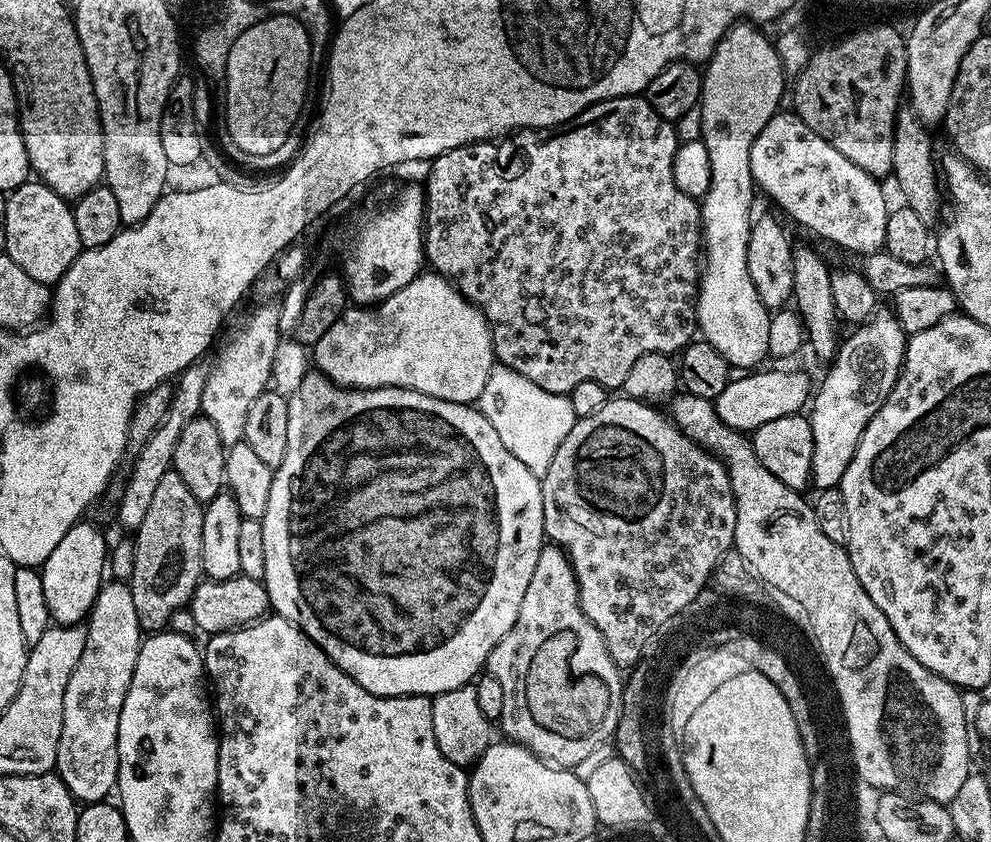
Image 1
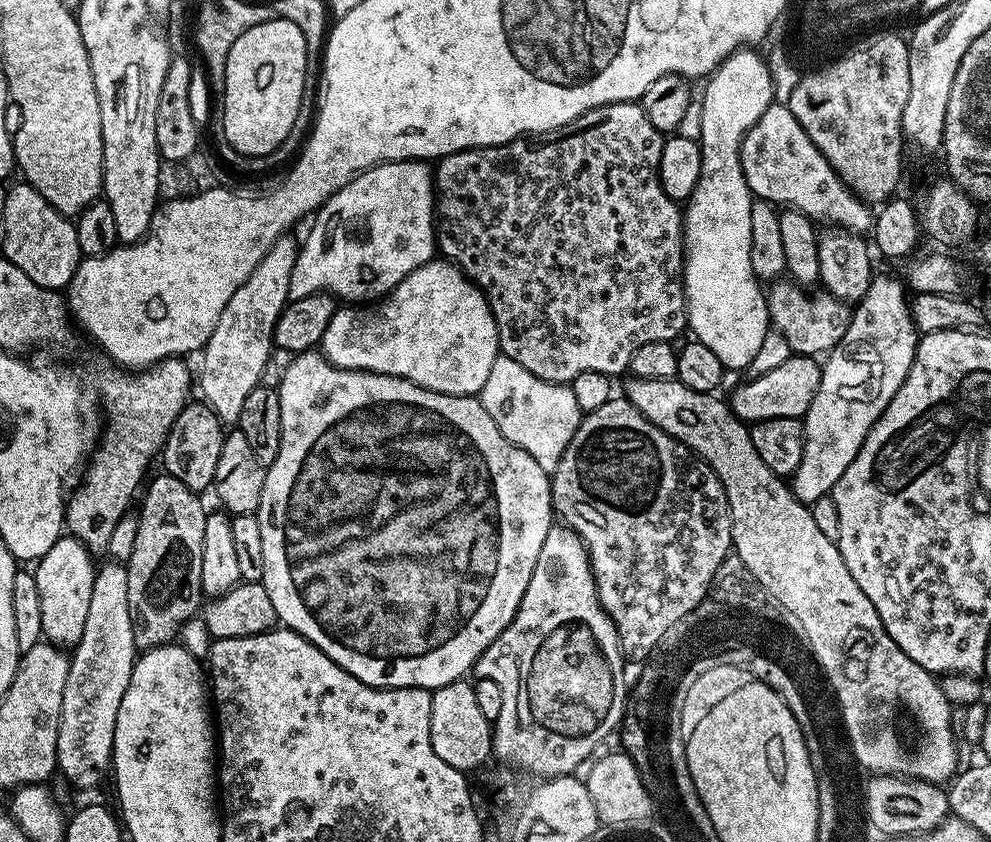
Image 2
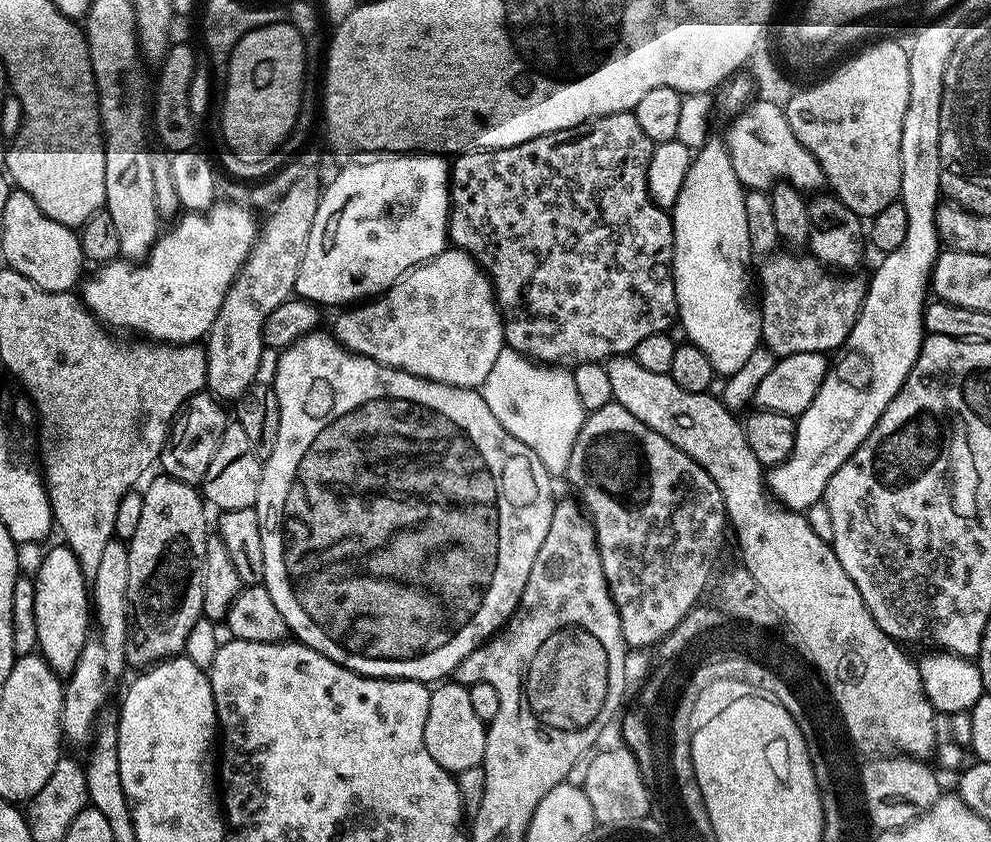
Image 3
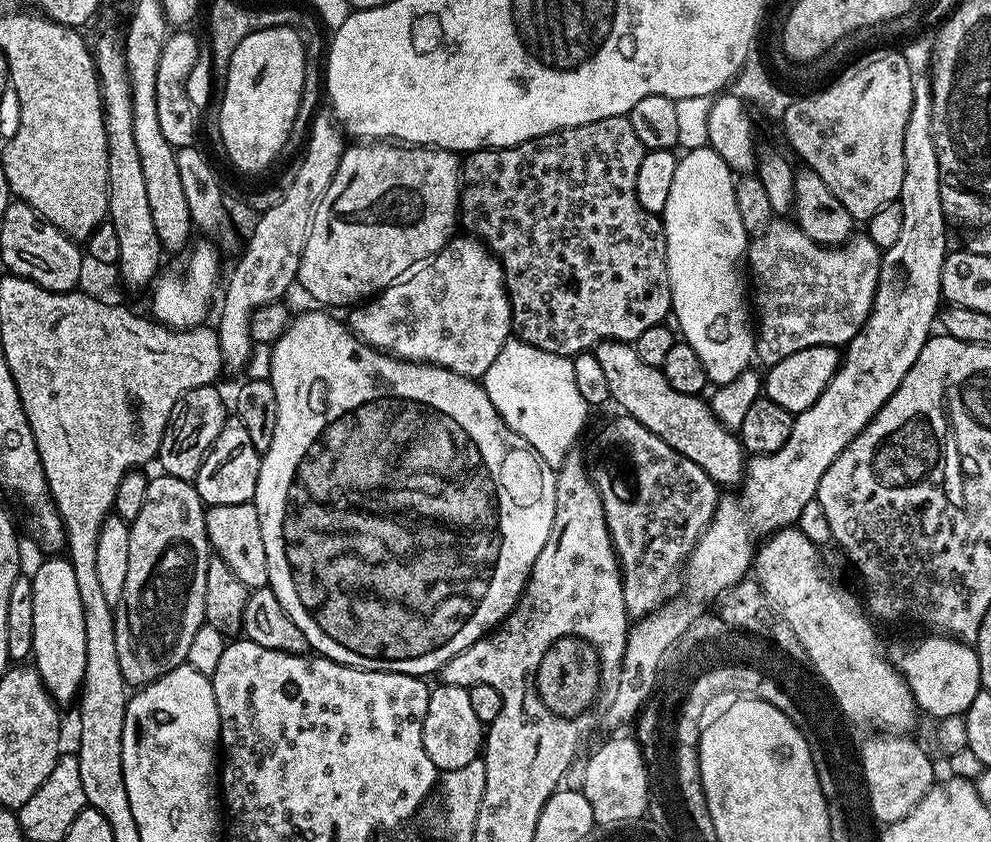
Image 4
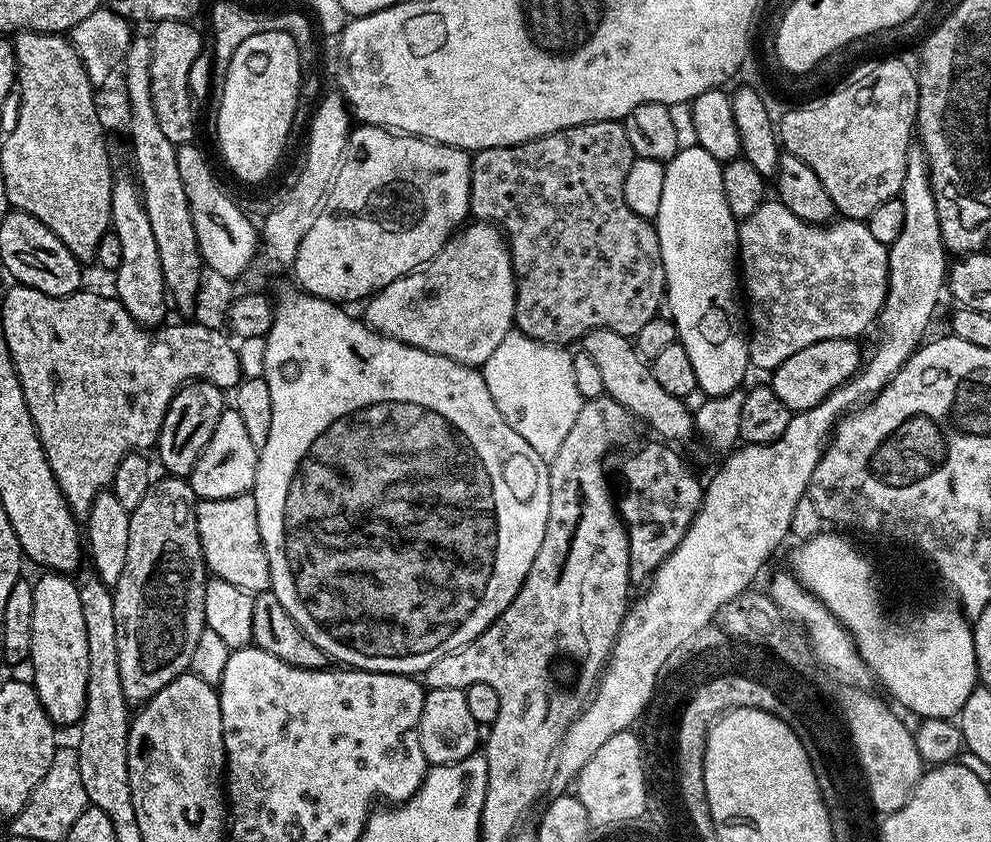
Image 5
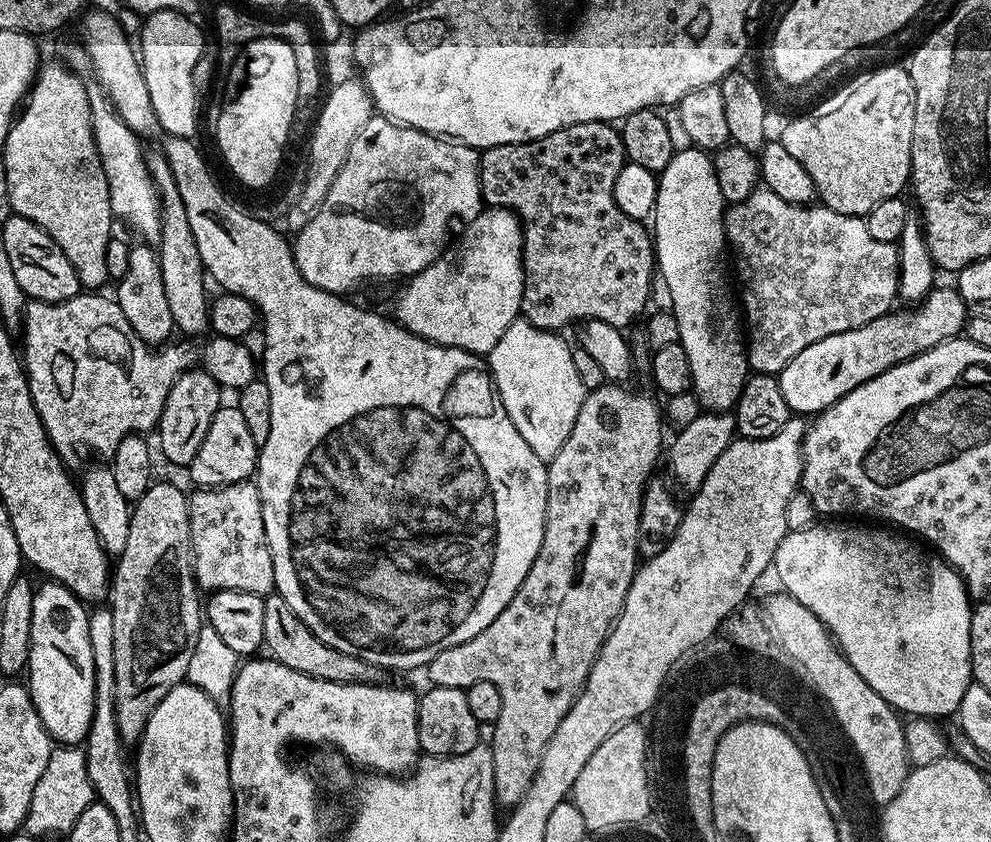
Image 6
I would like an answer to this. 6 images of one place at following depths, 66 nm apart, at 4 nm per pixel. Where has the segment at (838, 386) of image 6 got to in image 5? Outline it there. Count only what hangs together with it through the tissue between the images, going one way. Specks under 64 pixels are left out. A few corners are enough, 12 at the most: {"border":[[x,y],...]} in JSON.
{"border":[[855,339],[814,342],[771,373],[793,412],[818,406],[859,370]]}

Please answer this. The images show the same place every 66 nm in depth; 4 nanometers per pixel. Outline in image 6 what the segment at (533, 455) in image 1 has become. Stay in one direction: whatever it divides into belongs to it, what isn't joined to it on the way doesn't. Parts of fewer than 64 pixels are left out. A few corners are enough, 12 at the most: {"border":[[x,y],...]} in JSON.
{"border":[[518,318],[487,353],[526,446],[552,460],[586,389],[563,335]]}

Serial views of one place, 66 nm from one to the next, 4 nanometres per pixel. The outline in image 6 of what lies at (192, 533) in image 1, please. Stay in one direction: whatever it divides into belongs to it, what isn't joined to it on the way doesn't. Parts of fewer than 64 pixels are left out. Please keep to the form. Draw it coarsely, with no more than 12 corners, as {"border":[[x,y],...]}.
{"border":[[188,496],[135,501],[110,576],[125,745],[202,627]]}

